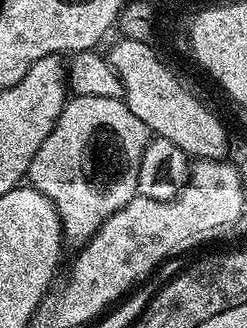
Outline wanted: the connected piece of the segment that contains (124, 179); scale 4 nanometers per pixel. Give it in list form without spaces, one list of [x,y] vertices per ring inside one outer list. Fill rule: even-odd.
[[[72,96],[65,104],[54,130],[46,134],[46,142],[38,146],[34,162],[30,162],[27,183],[46,196],[57,208],[64,239],[70,245],[83,246],[122,206],[138,194],[138,174],[142,166],[142,154],[146,150],[150,133],[148,128],[130,110],[121,98],[90,98]]]

